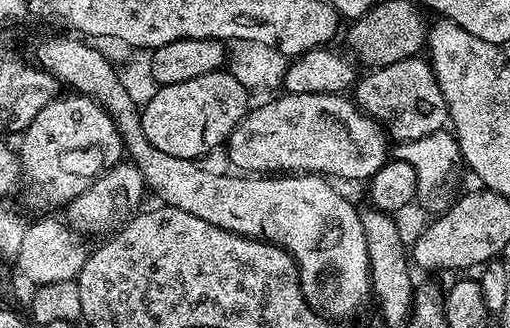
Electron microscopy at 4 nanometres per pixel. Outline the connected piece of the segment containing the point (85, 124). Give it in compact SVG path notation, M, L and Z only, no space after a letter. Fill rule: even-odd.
M67 93L66 97L65 94L58 95L54 101L47 103L47 107L43 107L43 111L39 111L35 119L31 119L31 123L19 137L23 193L25 189L26 199L37 209L47 209L43 211L60 210L83 195L83 191L90 189L105 170L112 169L123 157L123 133L122 130L117 130L117 125L109 114L110 110L82 93Z

